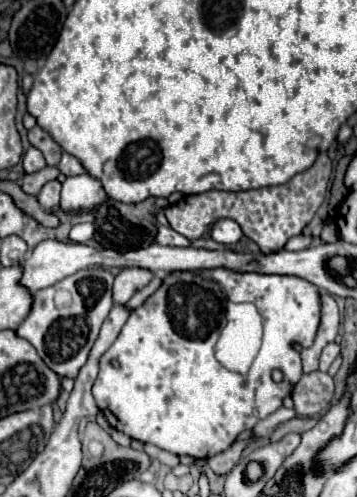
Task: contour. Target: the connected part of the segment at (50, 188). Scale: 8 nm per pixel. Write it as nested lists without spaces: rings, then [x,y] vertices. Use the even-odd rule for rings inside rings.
[[[57,180],[47,182],[47,184],[41,188],[37,200],[39,200],[39,204],[43,206],[43,210],[51,210],[53,206],[59,204],[59,192],[61,192],[61,184],[59,184]]]

